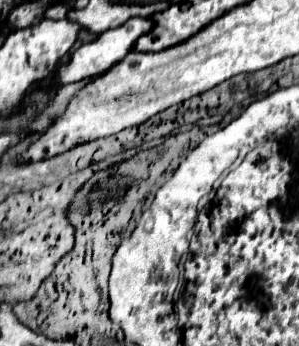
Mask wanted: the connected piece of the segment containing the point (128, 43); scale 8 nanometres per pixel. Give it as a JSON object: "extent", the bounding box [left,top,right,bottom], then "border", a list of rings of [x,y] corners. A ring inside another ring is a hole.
{"extent":[55,18,153,84],"border":[[[131,18],[131,20],[127,20],[125,24],[121,24],[121,26],[117,26],[117,28],[111,28],[111,30],[107,30],[107,32],[99,34],[97,40],[93,40],[93,42],[89,42],[89,44],[83,44],[79,50],[75,50],[75,54],[73,54],[71,60],[69,60],[69,64],[61,66],[61,68],[55,72],[55,80],[57,80],[59,84],[71,84],[71,82],[79,82],[79,80],[87,78],[87,76],[95,76],[95,74],[107,72],[111,66],[115,66],[115,62],[123,60],[123,58],[135,48],[135,42],[137,42],[143,34],[147,34],[147,32],[151,30],[151,26],[153,26],[151,18]]]}

